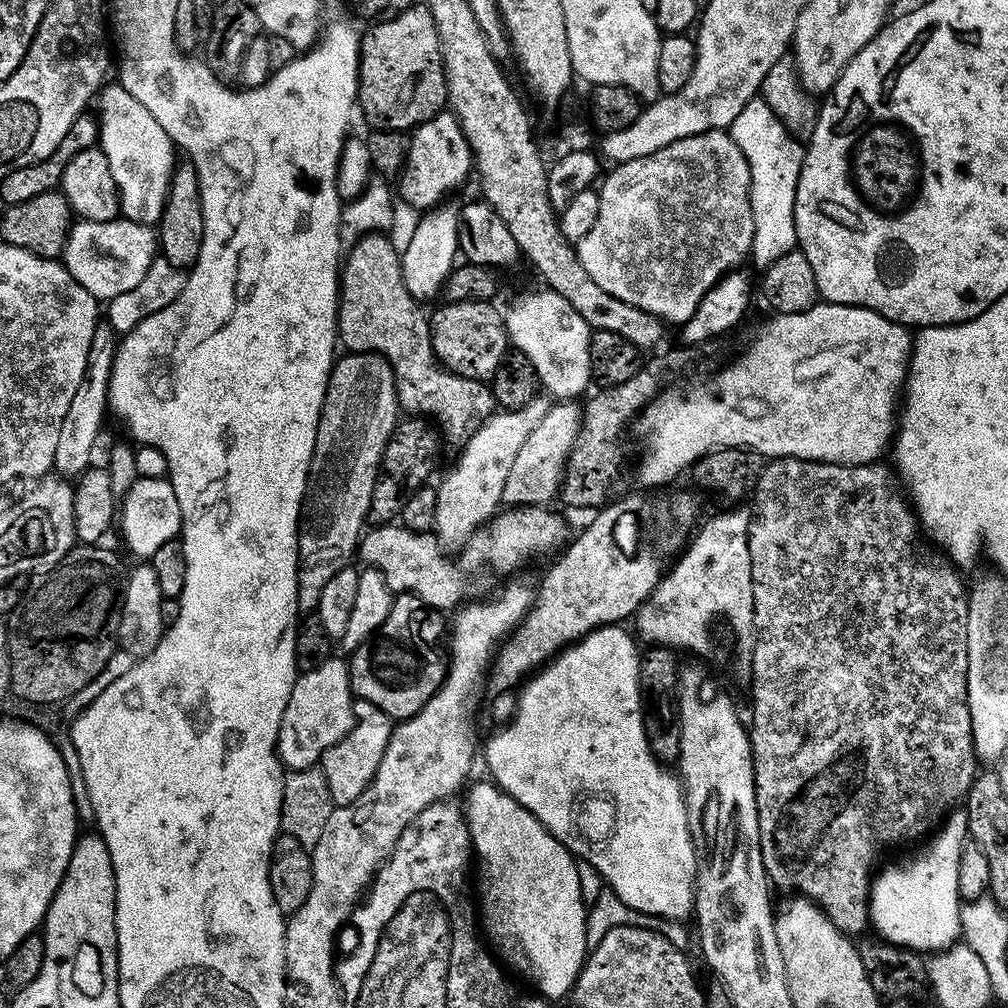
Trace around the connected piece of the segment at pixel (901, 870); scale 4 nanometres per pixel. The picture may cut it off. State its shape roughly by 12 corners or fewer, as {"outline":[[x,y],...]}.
{"outline":[[953,810],[913,860],[881,867],[868,898],[879,939],[917,954],[961,939]]}

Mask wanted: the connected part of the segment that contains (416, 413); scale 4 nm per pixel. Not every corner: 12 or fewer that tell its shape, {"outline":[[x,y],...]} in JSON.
{"outline":[[369,232],[342,260],[336,330],[390,362],[396,403],[463,446],[497,411],[449,372],[406,288]]}

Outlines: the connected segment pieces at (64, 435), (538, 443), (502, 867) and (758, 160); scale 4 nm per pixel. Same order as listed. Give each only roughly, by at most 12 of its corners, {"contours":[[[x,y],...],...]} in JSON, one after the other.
{"contours":[[[99,321],[86,374],[58,434],[53,469],[75,478],[93,460],[116,333]],[[575,401],[553,403],[514,459],[508,506],[557,499],[581,430]],[[503,788],[466,819],[478,916],[555,1002],[588,952],[577,861]],[[763,98],[730,135],[750,166],[750,260],[797,247],[806,148]]]}

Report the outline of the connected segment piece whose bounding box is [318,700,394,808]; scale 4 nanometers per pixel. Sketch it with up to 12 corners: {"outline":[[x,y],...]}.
{"outline":[[356,700],[356,721],[318,765],[338,808],[370,786],[392,719]]}

